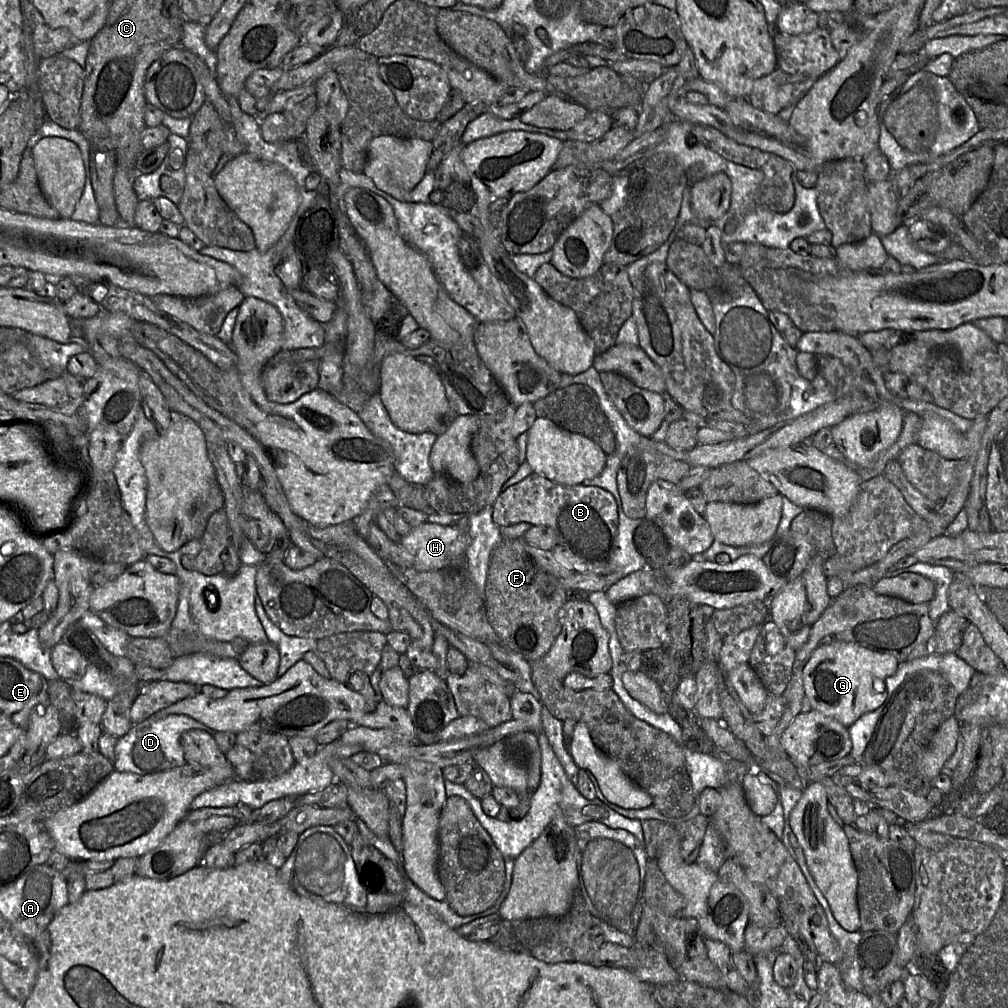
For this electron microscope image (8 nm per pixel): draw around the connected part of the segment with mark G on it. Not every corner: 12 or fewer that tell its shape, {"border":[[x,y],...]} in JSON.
{"border":[[854,643],[803,670],[813,710],[849,728],[888,696],[899,661]]}

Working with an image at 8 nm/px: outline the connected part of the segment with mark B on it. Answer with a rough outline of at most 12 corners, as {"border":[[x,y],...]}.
{"border":[[532,473],[501,492],[499,527],[549,526],[593,565],[612,557],[609,491]]}

